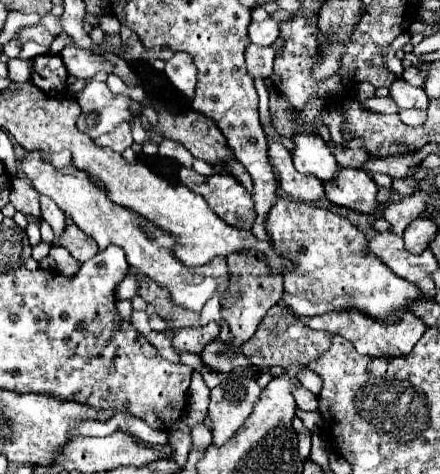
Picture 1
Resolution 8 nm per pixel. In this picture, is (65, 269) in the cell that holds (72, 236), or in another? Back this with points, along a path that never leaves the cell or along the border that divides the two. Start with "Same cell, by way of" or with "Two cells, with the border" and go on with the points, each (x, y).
Two cells, with the border (60, 245), (63, 246), (65, 250), (68, 250), (69, 254), (71, 254), (73, 258), (77, 259), (79, 262), (82, 263)

